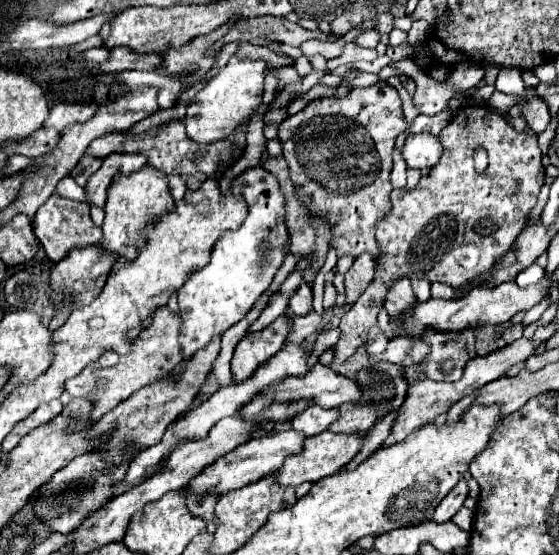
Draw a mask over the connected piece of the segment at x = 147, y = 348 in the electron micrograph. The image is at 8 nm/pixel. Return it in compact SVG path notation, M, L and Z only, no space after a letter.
M161 305L151 321L151 327L147 327L143 333L139 333L139 337L135 339L133 351L127 355L117 355L115 351L107 351L103 357L99 357L95 363L87 365L79 375L71 377L71 381L65 383L65 391L71 397L83 397L87 393L91 393L91 385L95 385L95 377L103 377L107 381L107 385L95 393L95 421L107 413L109 409L113 409L119 401L127 399L131 393L135 393L135 389L149 385L151 381L157 381L159 377L171 373L175 369L177 363L181 363L181 345L179 345L179 335L181 335L181 317L175 315L167 305Z

